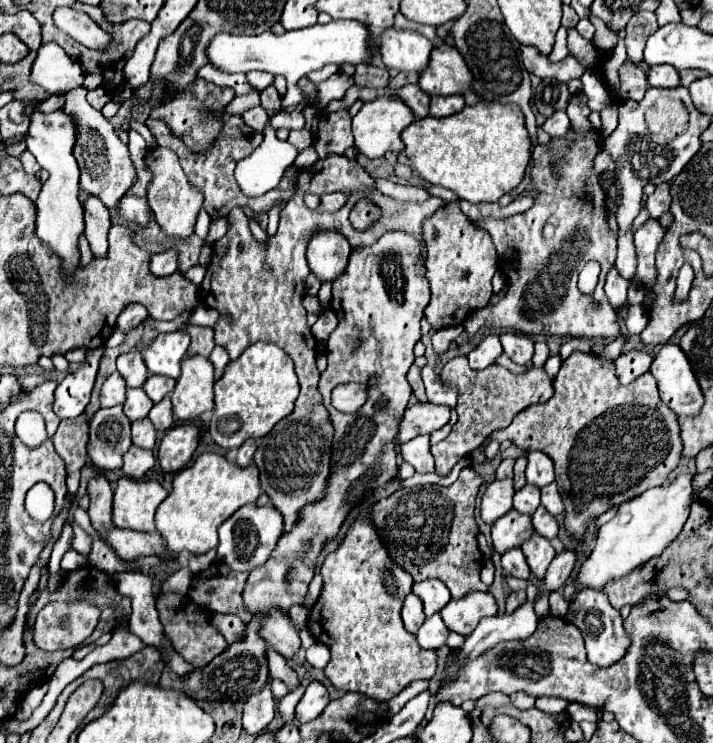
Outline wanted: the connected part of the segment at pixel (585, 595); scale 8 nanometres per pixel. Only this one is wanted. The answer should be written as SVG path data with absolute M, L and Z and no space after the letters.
M582 590L574 596L572 600L574 606L578 606L578 612L572 620L574 626L580 628L582 636L584 636L584 644L586 644L586 652L588 652L588 660L596 666L610 666L612 662L616 664L616 660L624 658L628 646L630 646L630 638L624 632L622 626L622 616L616 608L612 608L612 604L608 602L608 596L600 590Z

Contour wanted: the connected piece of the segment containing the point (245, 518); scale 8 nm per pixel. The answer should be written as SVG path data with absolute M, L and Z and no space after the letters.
M246 504L238 508L220 528L220 544L218 544L218 560L224 562L228 568L238 570L238 572L250 572L258 566L262 566L270 552L274 550L278 538L282 536L282 514L272 506L256 506L256 504Z

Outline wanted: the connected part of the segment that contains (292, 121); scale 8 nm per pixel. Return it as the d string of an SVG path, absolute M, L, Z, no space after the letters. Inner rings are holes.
M278 112L272 120L272 126L278 128L288 128L288 130L300 130L304 126L304 112Z

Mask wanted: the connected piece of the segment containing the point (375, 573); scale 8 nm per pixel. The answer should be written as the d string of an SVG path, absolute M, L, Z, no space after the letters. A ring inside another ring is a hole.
M364 508L360 512L360 516L346 532L342 544L324 558L320 574L324 578L324 588L312 612L308 614L308 630L314 636L314 640L330 648L330 662L326 664L324 674L336 690L360 692L376 702L386 702L392 696L396 696L400 690L404 690L410 682L430 680L434 676L436 652L422 650L416 642L416 636L406 632L400 618L402 602L412 592L414 580L388 556L376 532L376 526L372 524L370 508Z

